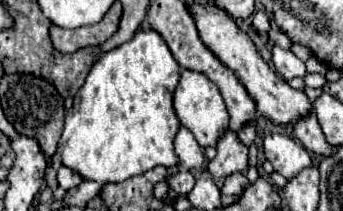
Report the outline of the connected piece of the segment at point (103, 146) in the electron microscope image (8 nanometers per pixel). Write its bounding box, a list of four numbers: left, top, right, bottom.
[61,30,181,184]

